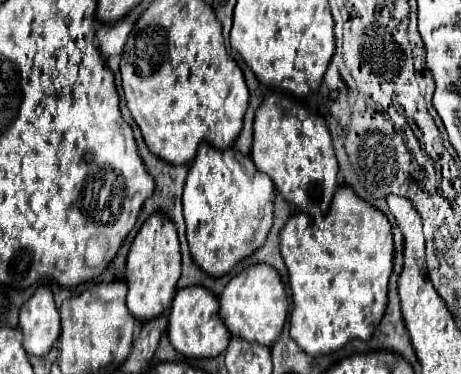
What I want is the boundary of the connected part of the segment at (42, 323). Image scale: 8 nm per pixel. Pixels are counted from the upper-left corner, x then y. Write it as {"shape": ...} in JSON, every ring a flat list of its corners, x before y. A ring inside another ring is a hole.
{"shape":[[42,286,20,308,20,330,24,334,24,350,32,356,50,352,60,336,60,314,50,288]]}

